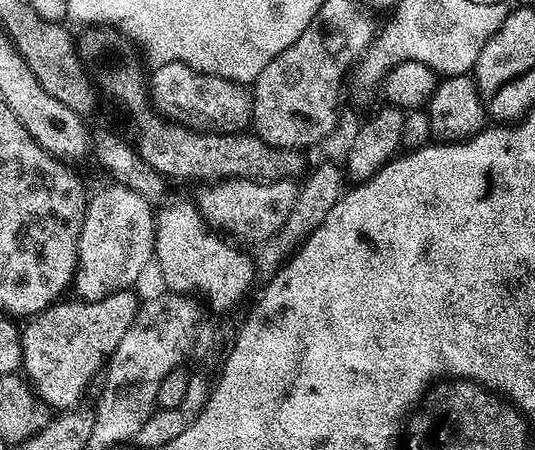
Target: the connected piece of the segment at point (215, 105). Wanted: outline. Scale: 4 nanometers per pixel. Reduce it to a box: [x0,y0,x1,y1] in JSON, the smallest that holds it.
[148,63,252,132]

